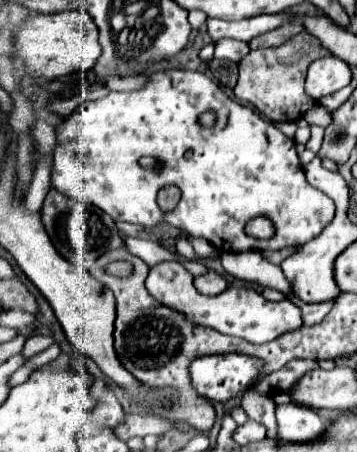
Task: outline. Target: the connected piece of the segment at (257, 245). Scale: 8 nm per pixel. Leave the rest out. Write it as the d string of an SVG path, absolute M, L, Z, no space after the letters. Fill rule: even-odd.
M158 71L150 75L146 89L130 93L112 91L98 101L84 101L56 127L56 133L58 145L54 149L52 167L54 189L80 203L96 205L112 215L114 221L128 221L144 227L154 227L160 221L166 221L194 237L210 241L218 251L266 251L302 245L316 237L334 219L334 201L308 185L294 141L250 107L232 101L212 79L196 71ZM206 109L216 111L216 125L212 129L204 129L196 123L198 115ZM188 149L192 151L190 159L186 157ZM144 155L160 157L164 169L160 173L142 169L138 159ZM164 185L176 185L182 191L178 207L168 213L162 213L156 203L156 193ZM254 217L268 217L272 221L274 235L270 239L256 239L244 231L246 223Z

